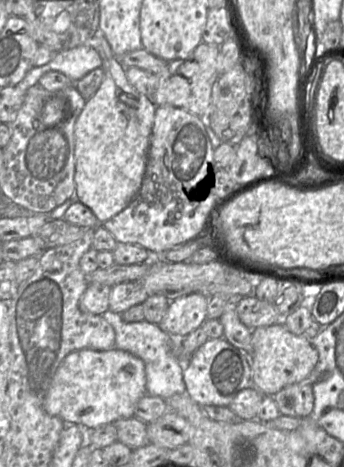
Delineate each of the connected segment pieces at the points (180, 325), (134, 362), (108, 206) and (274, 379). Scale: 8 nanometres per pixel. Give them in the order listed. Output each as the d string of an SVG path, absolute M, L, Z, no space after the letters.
M192 293L170 301L168 311L158 324L174 338L183 338L207 320L209 296Z
M116 347L107 351L80 349L69 353L59 365L43 407L49 415L61 418L65 424L76 424L85 431L91 431L102 425L134 417L137 403L146 393L145 364L137 356Z
M100 34L96 36L96 38L90 43L84 44L92 44L97 52L99 53L102 59L102 68L104 70L104 79L100 88L97 92L88 100L79 115L76 124L75 124L75 175L74 180L76 184L76 192L75 195L78 199L78 202L82 203L86 207L88 207L93 214L98 219L99 223L102 225L106 221L110 220L112 217L123 211L137 196L139 193L142 181L146 172L147 161L148 161L148 151L151 144L151 136L152 129L155 118L156 105L152 101L152 99L146 97L145 95L139 93L128 81L126 76L126 67L121 63L120 59L115 56L113 53L110 44L106 40L106 38Z
M282 321L252 329L252 385L263 395L274 396L284 387L308 379L318 359L319 353L311 340L291 333Z

